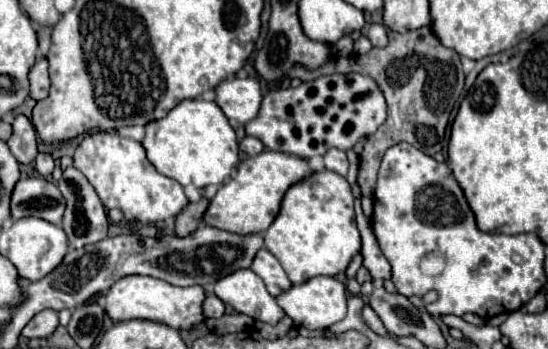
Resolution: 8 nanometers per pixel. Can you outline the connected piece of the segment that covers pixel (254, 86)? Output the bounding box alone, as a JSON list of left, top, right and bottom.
[215,77,261,123]

